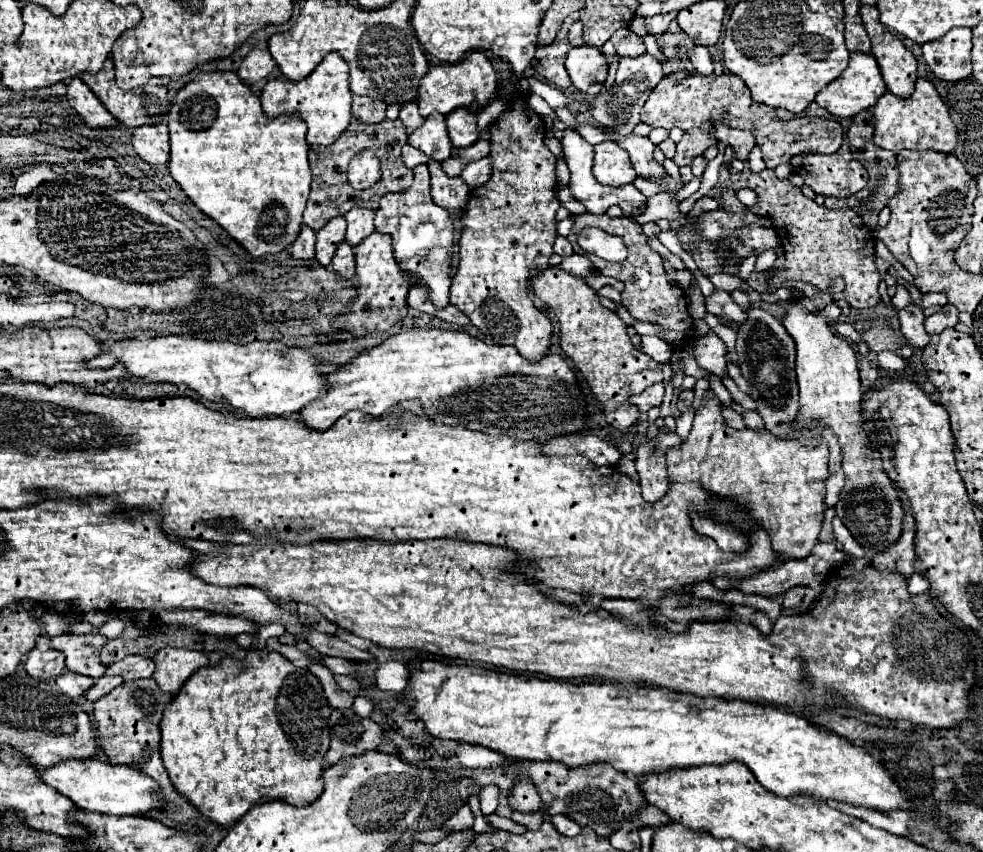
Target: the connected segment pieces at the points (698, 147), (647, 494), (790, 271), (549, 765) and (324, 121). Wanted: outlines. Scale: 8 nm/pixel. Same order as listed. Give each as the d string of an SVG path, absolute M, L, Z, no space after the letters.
M702 124L698 128L692 128L690 132L684 132L682 140L678 142L674 162L678 166L690 164L690 160L694 156L702 154L706 148L710 148L714 144L716 144L716 138L714 138L714 126L712 124Z
M660 428L654 440L644 440L636 448L636 470L640 476L642 498L646 502L660 500L668 490L668 476L666 476L668 446L680 446L680 436L676 432L666 432L664 428Z
M774 170L752 174L748 186L758 194L758 202L750 210L772 218L780 246L784 248L784 270L776 272L772 286L778 288L784 280L794 278L828 290L834 278L842 278L846 286L842 292L832 294L834 300L846 300L852 308L872 308L880 302L880 274L874 266L874 234L864 226L856 210L829 210L820 206L812 198L806 198L792 182L780 180Z
M522 762L520 766L522 774L530 774L534 780L548 814L566 814L600 836L610 836L618 830L622 820L636 814L646 802L638 782L632 776L610 768L606 762L580 768L568 768L560 762Z
M330 52L328 56L324 56L322 64L318 64L318 68L310 76L306 76L298 82L286 80L286 78L270 80L264 86L260 98L264 102L262 108L264 108L266 116L300 112L300 116L308 124L308 134L306 134L308 144L322 144L322 146L332 144L346 130L346 126L352 120L352 112L350 112L352 92L350 92L348 64L346 64L346 60L342 60L342 56L338 56L338 52Z

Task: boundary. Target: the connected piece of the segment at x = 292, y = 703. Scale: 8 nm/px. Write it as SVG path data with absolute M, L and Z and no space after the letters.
M250 648L246 658L238 660L234 656L226 656L220 660L220 664L216 666L206 666L200 668L198 672L194 672L194 676L190 676L190 680L186 680L186 684L182 686L182 692L178 692L174 696L174 700L170 700L170 704L166 706L166 712L162 712L162 724L160 724L160 754L162 754L162 762L164 768L174 784L174 788L186 796L206 818L210 818L216 824L228 826L232 822L236 822L238 818L242 818L252 806L256 804L264 804L270 800L286 800L294 806L304 806L314 802L320 792L322 792L322 760L328 752L328 744L330 744L330 732L328 732L328 716L330 716L332 708L324 696L322 684L320 680L304 670L294 666L290 660L286 660L280 652L268 652L268 650L256 650Z

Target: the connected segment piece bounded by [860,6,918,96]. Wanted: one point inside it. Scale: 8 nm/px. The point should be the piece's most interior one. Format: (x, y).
(898, 66)

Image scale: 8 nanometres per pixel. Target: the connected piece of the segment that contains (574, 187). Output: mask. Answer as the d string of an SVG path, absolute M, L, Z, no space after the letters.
M564 130L562 150L564 150L564 158L566 158L568 168L570 168L570 184L568 184L570 192L576 200L580 200L586 206L586 212L604 214L612 204L620 204L622 200L636 200L636 202L646 204L646 196L634 184L624 184L622 188L608 188L604 184L598 184L598 180L594 180L594 174L592 174L592 158L594 158L592 144L588 144L576 130Z

